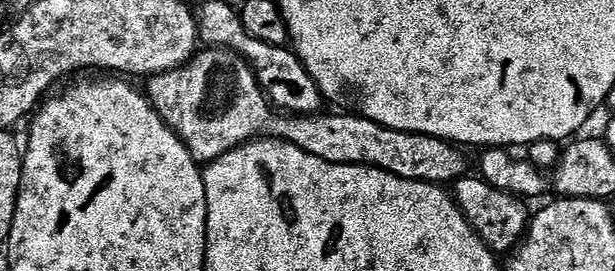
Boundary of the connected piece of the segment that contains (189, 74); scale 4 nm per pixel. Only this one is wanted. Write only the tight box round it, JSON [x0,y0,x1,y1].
[147,49,470,184]

